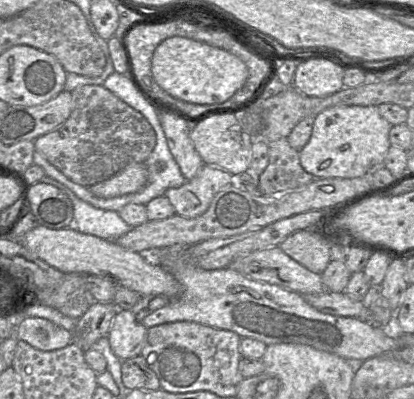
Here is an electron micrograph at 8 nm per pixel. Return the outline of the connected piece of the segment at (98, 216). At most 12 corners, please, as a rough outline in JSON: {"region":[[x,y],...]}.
{"region":[[49,176],[71,200],[69,229],[115,241],[133,228],[118,212],[94,207]]}

